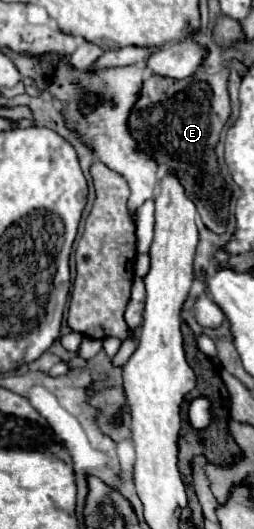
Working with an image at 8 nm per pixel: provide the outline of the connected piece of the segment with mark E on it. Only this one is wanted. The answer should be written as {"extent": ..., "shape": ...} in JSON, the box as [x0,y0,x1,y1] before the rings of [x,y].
{"extent":[129,69,231,235],"shape":[[[227,69],[199,71],[187,79],[167,79],[147,75],[139,91],[139,99],[129,113],[129,133],[137,143],[137,151],[145,151],[157,165],[165,165],[181,181],[185,195],[195,203],[203,225],[223,235],[231,219],[231,185],[219,175],[215,147],[223,125],[231,117],[227,93]]]}

